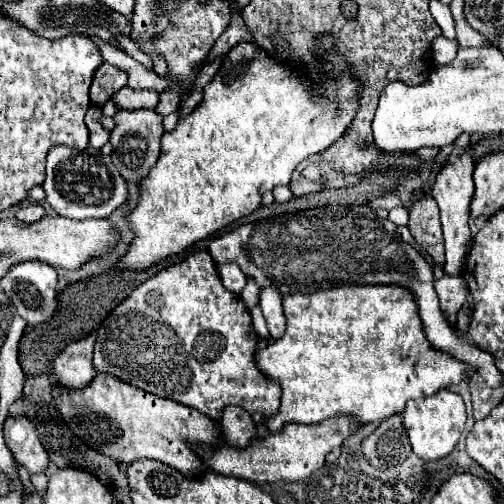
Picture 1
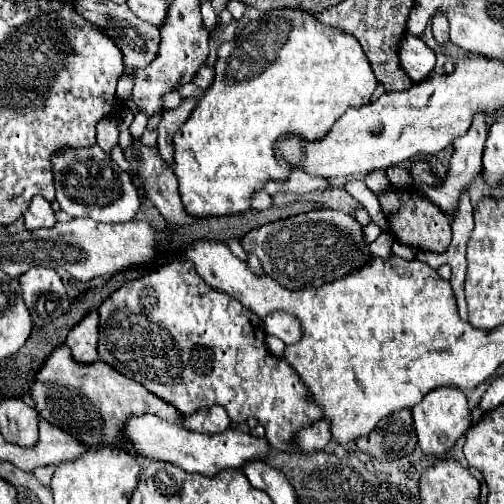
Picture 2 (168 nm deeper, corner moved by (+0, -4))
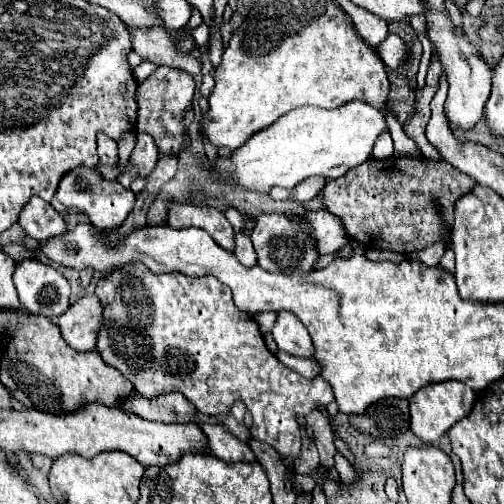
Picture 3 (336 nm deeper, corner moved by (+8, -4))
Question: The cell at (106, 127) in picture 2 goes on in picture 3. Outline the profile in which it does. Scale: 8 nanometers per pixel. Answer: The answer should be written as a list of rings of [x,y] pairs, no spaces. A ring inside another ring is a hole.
[[[100,132],[100,136],[98,136],[98,156],[100,156],[100,164],[104,164],[104,166],[114,166],[116,164],[116,160],[118,160],[118,144],[112,140],[112,138],[108,138],[108,136],[104,136],[102,132]]]

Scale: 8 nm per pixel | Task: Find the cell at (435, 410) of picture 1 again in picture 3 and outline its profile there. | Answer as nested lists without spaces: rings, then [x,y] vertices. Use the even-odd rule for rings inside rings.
[[[448,380],[448,382],[438,382],[438,384],[428,384],[420,388],[412,398],[410,398],[410,428],[412,432],[424,442],[424,444],[434,444],[438,442],[460,418],[468,416],[468,412],[474,406],[474,390],[468,388],[462,382]]]

